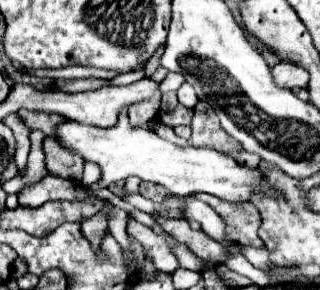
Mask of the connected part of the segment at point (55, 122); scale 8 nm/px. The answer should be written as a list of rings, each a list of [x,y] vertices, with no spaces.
[[[18,112],[30,130],[42,130],[46,136],[56,138],[56,128],[66,122],[60,114],[46,114],[46,112]]]

